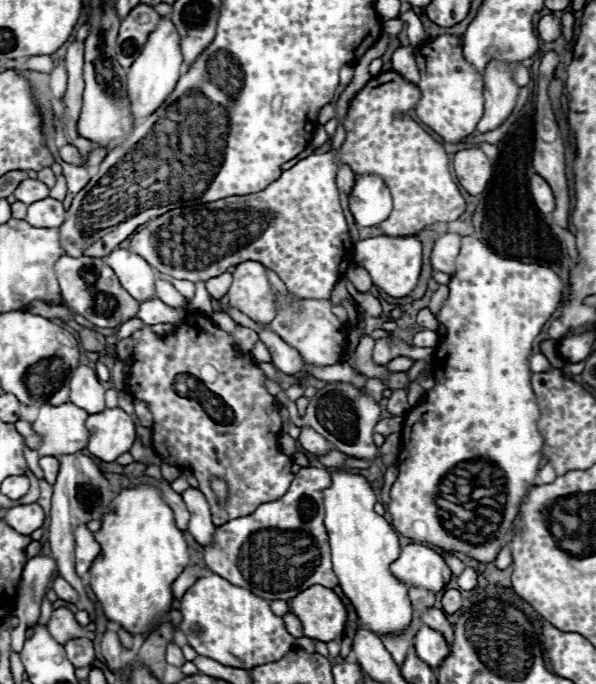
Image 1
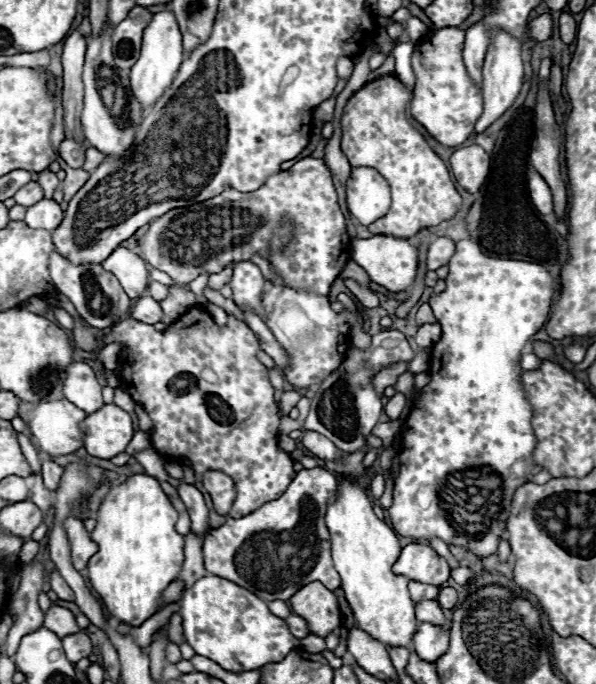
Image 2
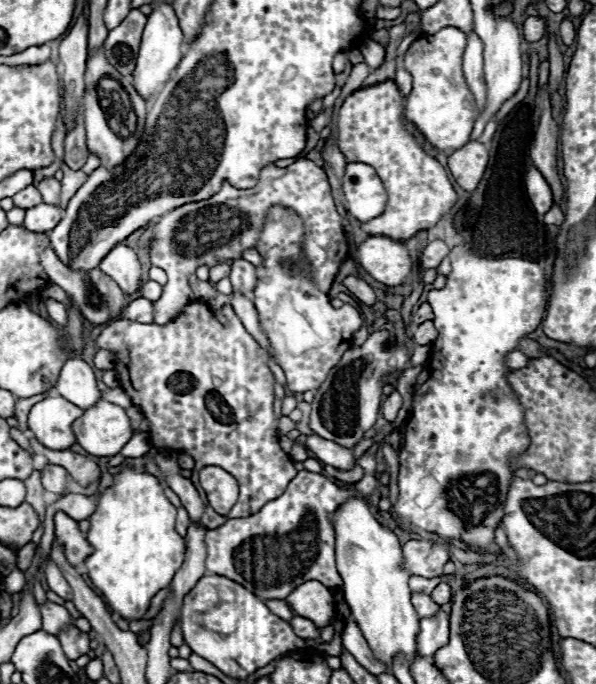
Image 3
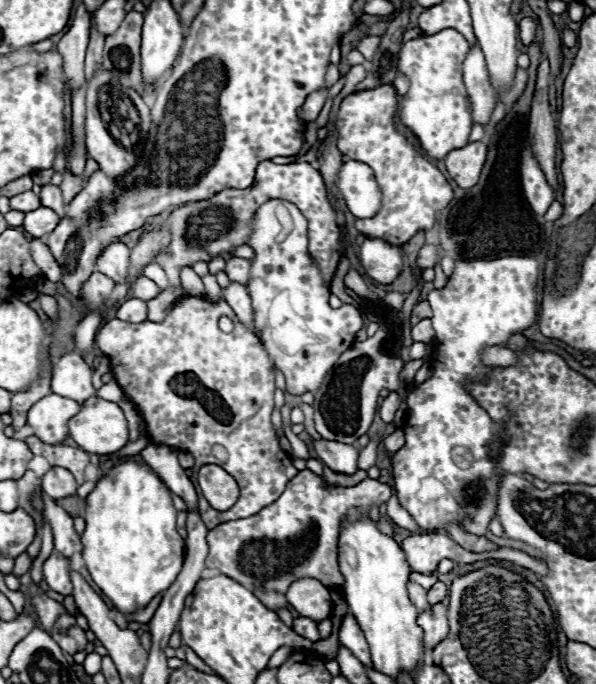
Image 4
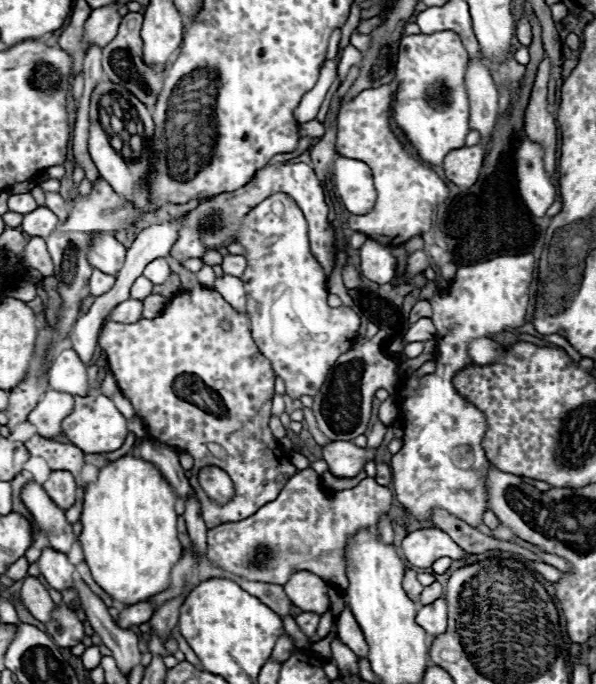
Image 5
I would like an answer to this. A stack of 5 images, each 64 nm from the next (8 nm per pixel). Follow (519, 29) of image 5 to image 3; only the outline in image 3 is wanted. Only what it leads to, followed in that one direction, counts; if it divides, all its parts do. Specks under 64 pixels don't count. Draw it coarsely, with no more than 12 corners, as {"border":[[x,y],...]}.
{"border":[[530,16],[524,20],[524,36],[538,42],[546,36],[546,18]]}

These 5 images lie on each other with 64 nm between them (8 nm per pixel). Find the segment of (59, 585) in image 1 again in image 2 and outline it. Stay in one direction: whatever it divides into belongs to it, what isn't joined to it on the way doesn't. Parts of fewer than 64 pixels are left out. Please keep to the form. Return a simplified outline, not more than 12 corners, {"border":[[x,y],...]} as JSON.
{"border":[[56,570],[50,574],[52,590],[60,600],[74,602],[74,592]]}

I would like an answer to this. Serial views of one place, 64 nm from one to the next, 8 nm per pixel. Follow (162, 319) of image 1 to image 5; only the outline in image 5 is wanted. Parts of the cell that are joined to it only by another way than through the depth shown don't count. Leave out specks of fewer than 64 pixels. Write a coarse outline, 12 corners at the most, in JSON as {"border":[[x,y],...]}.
{"border":[[120,302],[108,320],[132,324],[142,318],[142,302]]}

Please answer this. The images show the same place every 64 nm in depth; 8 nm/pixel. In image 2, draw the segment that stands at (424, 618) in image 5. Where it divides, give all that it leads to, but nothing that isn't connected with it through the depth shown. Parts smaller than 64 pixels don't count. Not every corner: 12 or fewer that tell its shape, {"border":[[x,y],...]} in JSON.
{"border":[[420,624],[412,646],[422,660],[436,662],[448,650],[442,626]]}

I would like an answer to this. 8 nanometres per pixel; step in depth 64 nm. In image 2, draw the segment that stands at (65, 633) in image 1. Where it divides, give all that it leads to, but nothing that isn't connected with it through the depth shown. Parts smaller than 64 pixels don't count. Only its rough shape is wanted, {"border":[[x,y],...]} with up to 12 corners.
{"border":[[52,606],[44,628],[58,638],[82,632],[68,608]]}

